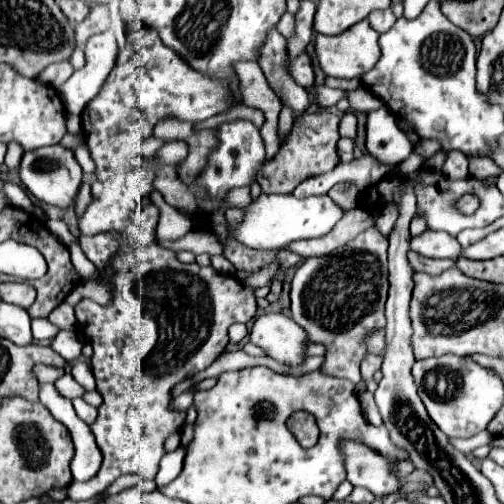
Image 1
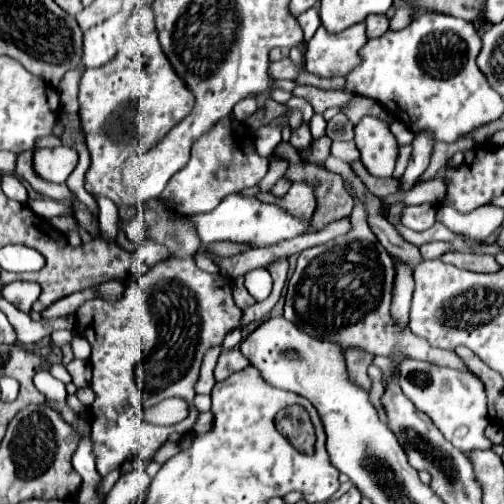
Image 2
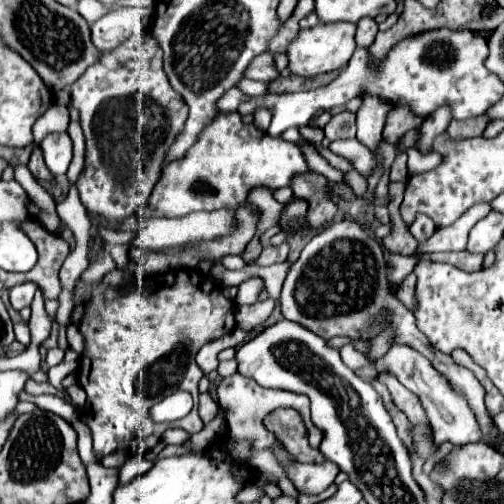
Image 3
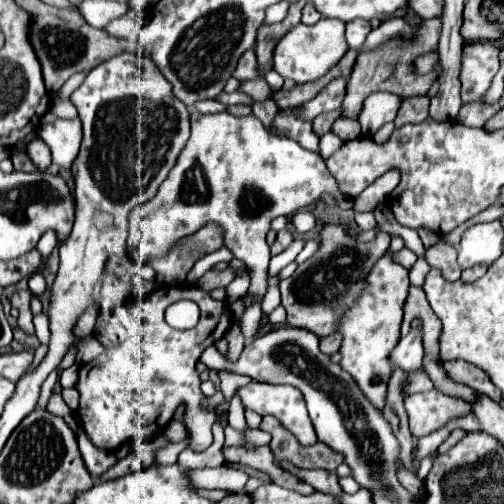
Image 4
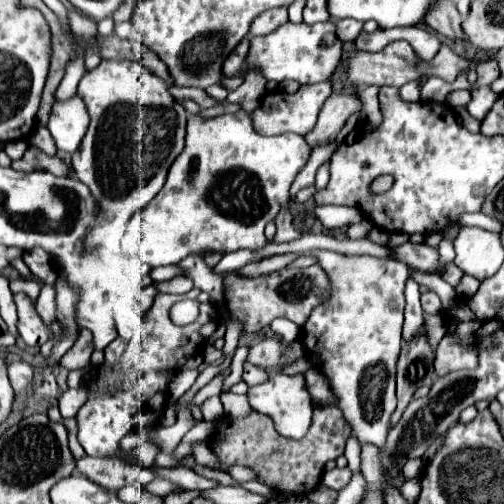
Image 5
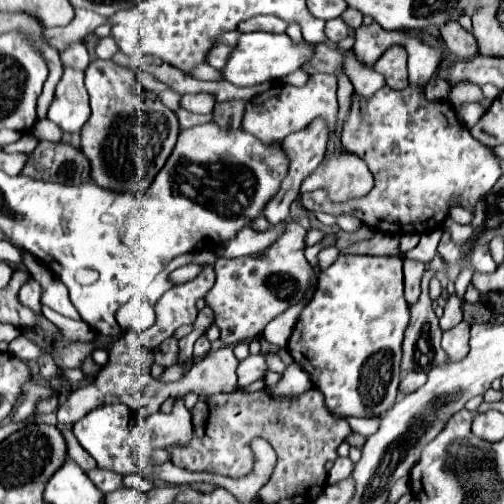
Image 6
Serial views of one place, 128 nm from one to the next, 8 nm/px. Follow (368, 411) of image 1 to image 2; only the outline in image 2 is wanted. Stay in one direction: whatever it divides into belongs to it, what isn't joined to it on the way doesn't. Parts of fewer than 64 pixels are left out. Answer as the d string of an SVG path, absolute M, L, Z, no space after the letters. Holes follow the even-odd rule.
M370 370L370 374L372 374L370 400L372 400L372 404L376 406L378 416L382 416L384 422L386 422L386 410L384 410L384 406L382 406L382 394L384 394L384 388L382 388L382 384L380 384L380 372L378 372L378 370Z

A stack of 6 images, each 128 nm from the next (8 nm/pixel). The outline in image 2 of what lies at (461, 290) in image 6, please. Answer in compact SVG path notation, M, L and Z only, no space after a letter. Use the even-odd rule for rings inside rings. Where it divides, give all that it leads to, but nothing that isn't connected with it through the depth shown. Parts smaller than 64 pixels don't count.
M450 250L450 252L442 254L440 260L446 264L452 264L456 268L470 270L470 272L496 272L496 270L500 270L500 264L494 260L494 256L488 256L488 254Z

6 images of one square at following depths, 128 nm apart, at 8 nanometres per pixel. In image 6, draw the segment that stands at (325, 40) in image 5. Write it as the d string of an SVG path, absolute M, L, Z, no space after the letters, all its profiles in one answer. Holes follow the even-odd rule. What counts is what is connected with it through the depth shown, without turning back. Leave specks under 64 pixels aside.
M248 32L240 34L238 44L232 48L226 66L220 70L222 80L238 86L248 84L260 84L266 80L284 78L294 70L300 70L306 60L312 56L312 44L292 44L292 40L286 34L270 34L270 32Z

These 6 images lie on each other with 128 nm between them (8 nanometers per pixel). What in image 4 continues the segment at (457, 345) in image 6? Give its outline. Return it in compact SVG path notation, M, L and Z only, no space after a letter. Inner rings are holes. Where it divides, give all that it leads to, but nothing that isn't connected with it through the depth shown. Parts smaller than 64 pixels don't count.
M446 360L442 366L444 366L450 380L472 386L474 390L484 392L494 402L498 402L502 398L500 390L490 382L488 374L482 368L478 368L476 364L470 364L470 362L464 362L464 360Z

